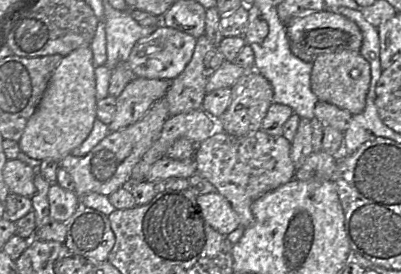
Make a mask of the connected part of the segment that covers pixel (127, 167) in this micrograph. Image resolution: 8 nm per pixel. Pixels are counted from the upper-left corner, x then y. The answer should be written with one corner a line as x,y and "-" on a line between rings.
165,96
163,98
160,98
159,100
157,100
152,107
147,111
147,113
141,117
138,121
136,121
135,123
119,130
116,132
111,132
108,136
106,136
104,139
102,139
89,153
87,153
84,156
78,157
78,156
73,156
72,154
67,155
66,157
64,157
63,159
61,159
59,161
59,167
64,168
72,177
72,180
74,182
74,192
76,193
76,195
79,198
79,205
80,205
80,199
88,194
88,193
99,193
102,195
110,195
111,193
113,193
114,191
116,191
117,189
119,189
120,187
124,186
124,187
128,187
128,185
130,185
131,183
133,183
133,181
130,180
131,177
131,172
133,167
142,159
143,155
150,149
150,147
153,145
153,143
159,138
160,133
162,131
163,125
165,123
165,121
170,117
170,114
168,112
168,107
167,107
167,102
165,100

